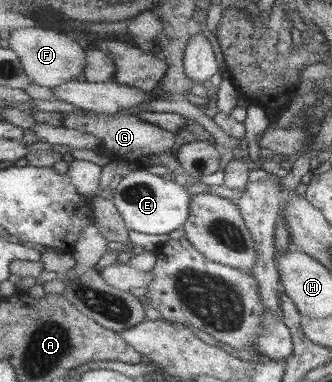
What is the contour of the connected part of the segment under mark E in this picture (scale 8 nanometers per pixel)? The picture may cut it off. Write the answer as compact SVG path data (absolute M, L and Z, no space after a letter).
M144 168L124 176L109 194L129 229L148 235L168 234L182 229L189 219L193 203L192 193L186 187L178 185L173 179L149 173Z

